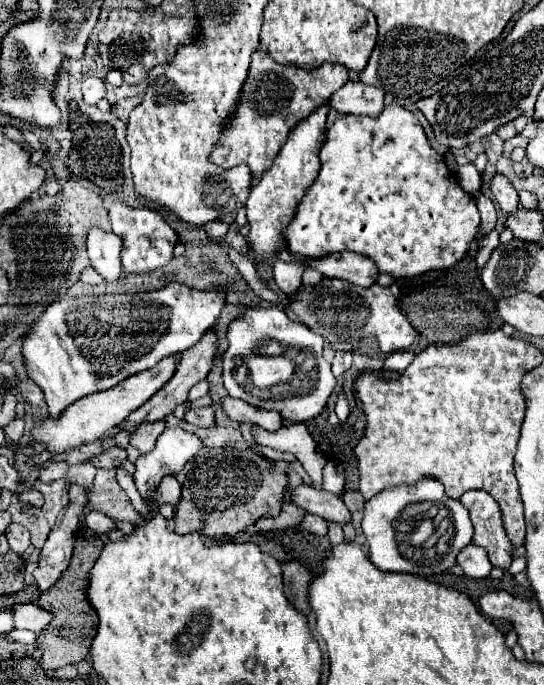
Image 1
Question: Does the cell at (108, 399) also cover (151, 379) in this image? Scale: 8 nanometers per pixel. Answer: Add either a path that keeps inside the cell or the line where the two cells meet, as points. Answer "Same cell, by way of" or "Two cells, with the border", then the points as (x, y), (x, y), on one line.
Same cell, by way of (130, 394)

